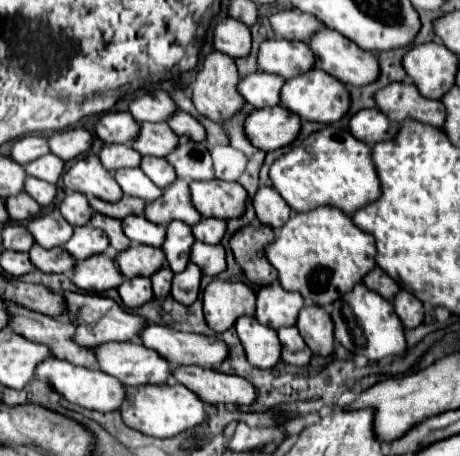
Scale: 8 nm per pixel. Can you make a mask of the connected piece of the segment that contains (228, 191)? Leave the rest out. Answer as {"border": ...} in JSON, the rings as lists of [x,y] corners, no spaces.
{"border":[[[211,179],[189,185],[191,203],[203,217],[233,219],[243,213],[247,191],[239,183]]]}

